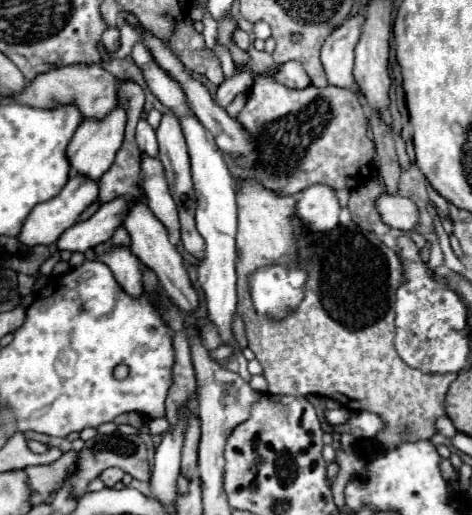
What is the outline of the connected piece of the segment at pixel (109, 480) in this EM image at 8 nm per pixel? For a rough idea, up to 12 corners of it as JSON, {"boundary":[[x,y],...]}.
{"boundary":[[105,468],[101,480],[105,486],[115,486],[123,478],[121,468]]}

